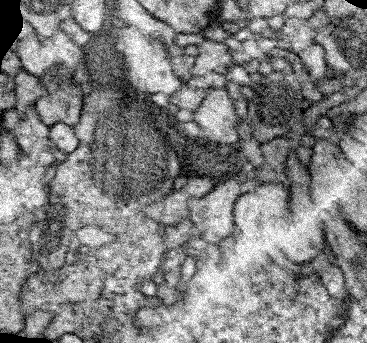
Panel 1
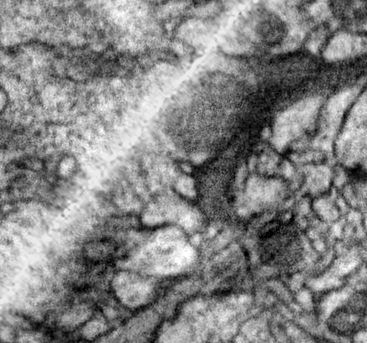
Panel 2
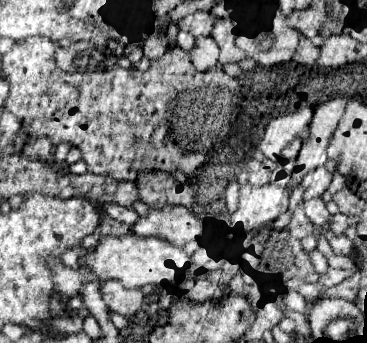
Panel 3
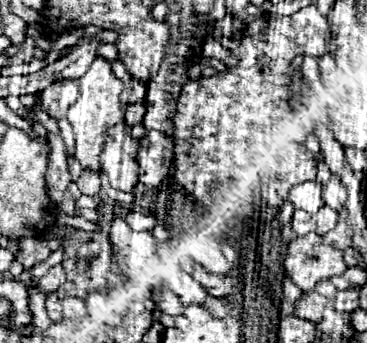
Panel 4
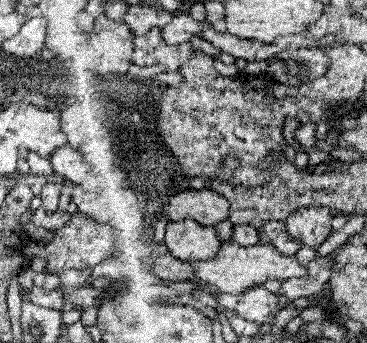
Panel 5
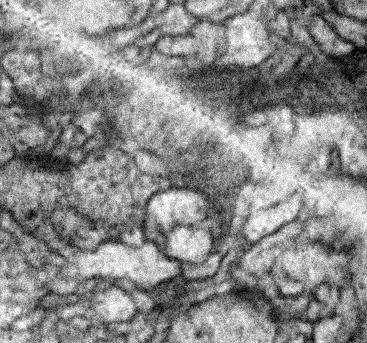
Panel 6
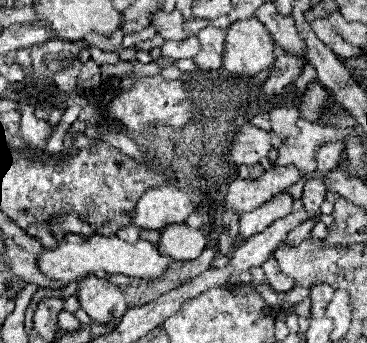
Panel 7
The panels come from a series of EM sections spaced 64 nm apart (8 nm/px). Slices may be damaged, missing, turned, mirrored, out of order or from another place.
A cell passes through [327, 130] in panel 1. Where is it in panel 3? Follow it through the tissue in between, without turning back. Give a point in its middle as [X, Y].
[270, 254]

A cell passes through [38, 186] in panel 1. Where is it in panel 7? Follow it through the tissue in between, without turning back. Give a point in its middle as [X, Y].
[73, 10]

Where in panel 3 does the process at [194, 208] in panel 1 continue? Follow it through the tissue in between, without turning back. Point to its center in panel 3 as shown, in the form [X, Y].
[177, 225]

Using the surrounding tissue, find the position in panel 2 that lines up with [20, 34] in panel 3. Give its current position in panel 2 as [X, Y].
[13, 42]

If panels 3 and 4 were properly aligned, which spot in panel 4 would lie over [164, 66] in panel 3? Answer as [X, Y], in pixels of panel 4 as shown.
[294, 157]

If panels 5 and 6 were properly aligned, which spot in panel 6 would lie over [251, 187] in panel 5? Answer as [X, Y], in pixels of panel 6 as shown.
[124, 185]

